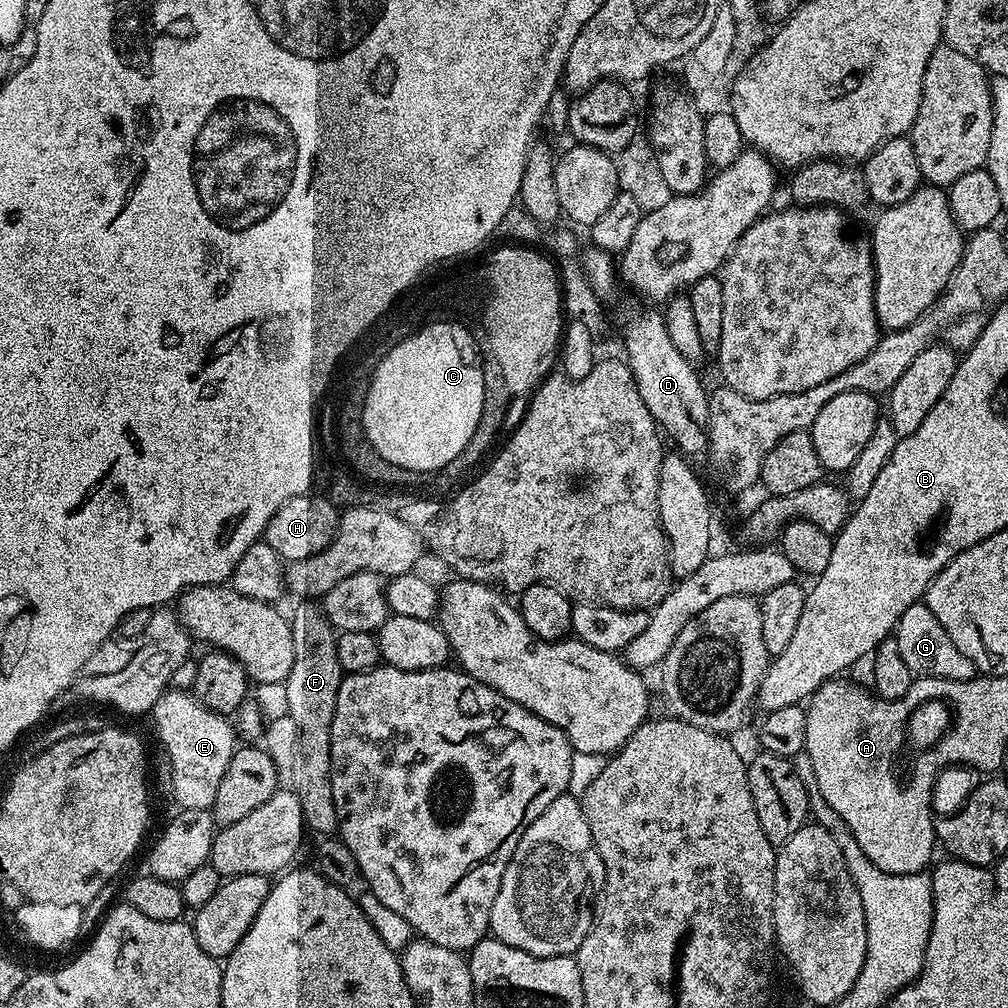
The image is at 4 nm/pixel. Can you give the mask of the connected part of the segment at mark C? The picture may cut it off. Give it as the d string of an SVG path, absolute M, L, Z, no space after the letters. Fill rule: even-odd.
M454 323L449 328L431 328L430 331L420 336L410 338L408 345L400 344L400 349L393 353L393 356L388 361L385 361L382 370L376 372L374 391L368 395L362 410L362 422L366 430L366 438L371 438L376 443L376 447L383 450L384 456L390 458L390 463L405 473L436 472L439 468L446 467L447 464L455 465L458 461L456 454L458 446L465 439L474 438L474 430L476 429L474 418L480 416L480 399L484 397L484 370L480 362L477 341L474 339L473 333L471 331L468 333L467 330L469 329L465 325L456 325Z

